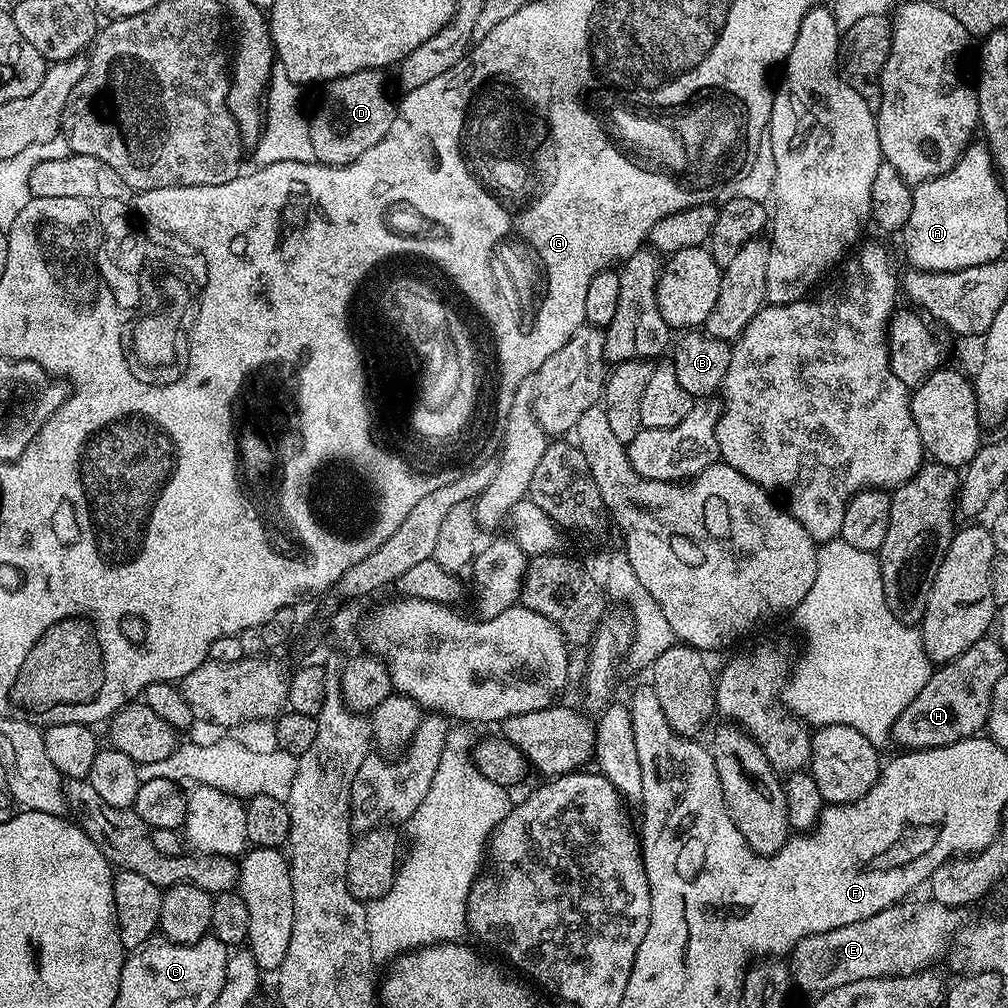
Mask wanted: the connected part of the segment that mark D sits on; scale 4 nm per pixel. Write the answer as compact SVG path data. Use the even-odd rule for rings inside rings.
M379 71L355 72L323 85L324 97L320 109L310 116L310 142L314 145L316 160L321 164L353 164L397 123L396 108L380 87L384 80Z

